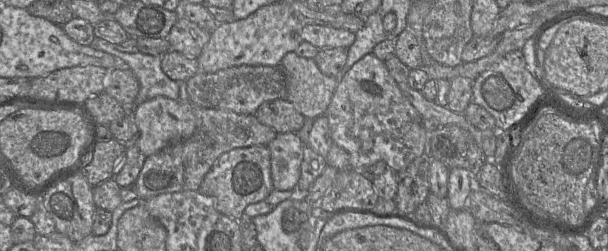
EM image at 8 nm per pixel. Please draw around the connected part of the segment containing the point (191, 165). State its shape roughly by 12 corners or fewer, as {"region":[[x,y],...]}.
{"region":[[191,103],[196,129],[146,157],[138,198],[198,191],[215,161],[278,133]]}

